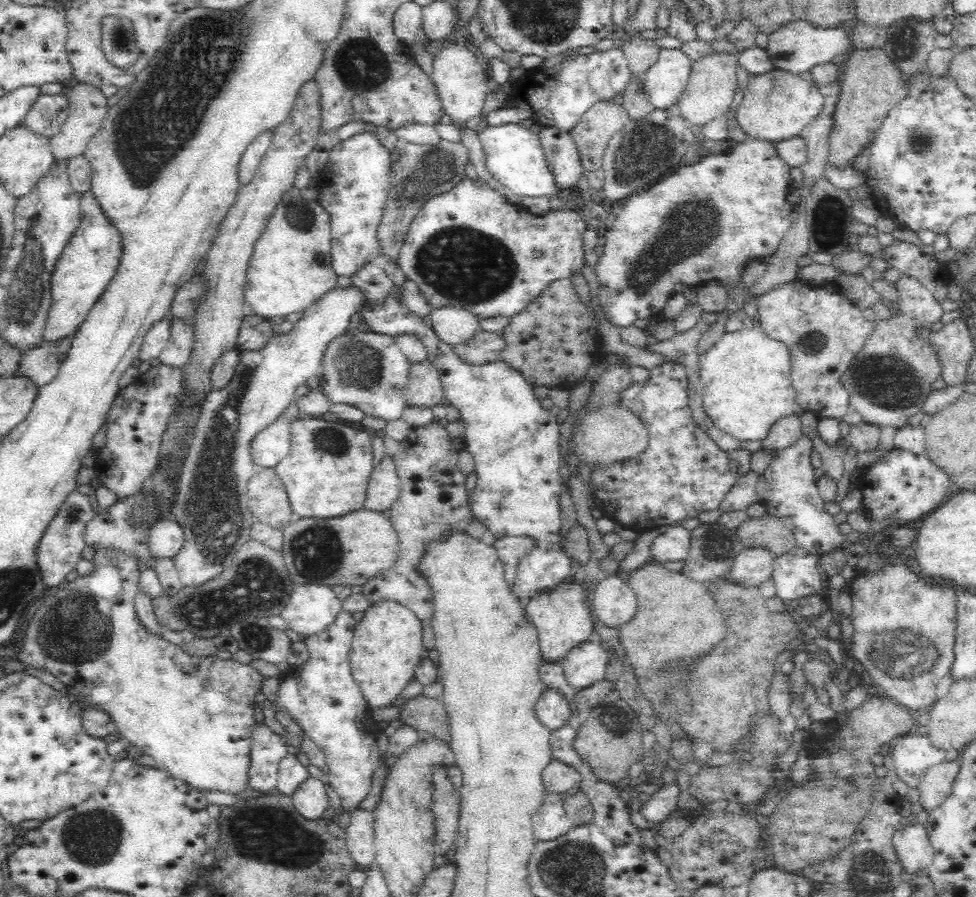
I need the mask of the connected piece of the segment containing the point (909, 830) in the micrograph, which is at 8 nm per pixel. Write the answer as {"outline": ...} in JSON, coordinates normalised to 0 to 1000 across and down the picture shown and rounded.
{"outline":[[[939,915],[919,925],[914,942],[928,972],[935,974],[944,969],[950,970],[955,963],[957,945],[947,919]]]}

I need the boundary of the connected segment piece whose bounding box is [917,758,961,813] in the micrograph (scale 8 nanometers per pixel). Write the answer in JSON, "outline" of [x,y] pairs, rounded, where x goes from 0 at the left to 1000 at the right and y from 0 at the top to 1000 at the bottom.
{"outline":[[[984,845],[974,849],[967,847],[954,854],[949,863],[944,865],[943,874],[940,876],[942,894],[951,906],[975,885],[975,877],[984,855]]]}

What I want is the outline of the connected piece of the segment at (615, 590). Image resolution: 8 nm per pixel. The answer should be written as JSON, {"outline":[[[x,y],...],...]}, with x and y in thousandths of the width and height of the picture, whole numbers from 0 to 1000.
{"outline":[[[633,639],[615,647],[605,674],[613,691],[625,700],[642,696],[653,682],[652,664],[644,656],[641,642]]]}

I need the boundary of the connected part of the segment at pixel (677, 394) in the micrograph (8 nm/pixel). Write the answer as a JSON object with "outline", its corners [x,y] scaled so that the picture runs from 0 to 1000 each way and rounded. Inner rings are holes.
{"outline":[[[680,402],[676,408],[671,408],[665,412],[665,423],[661,427],[648,427],[641,435],[636,437],[636,448],[638,452],[649,462],[655,464],[655,468],[660,473],[662,477],[665,477],[665,498],[655,506],[651,512],[641,514],[638,516],[631,516],[618,525],[611,523],[606,526],[606,551],[608,555],[608,566],[613,566],[620,575],[623,575],[630,580],[633,584],[636,584],[639,589],[651,592],[654,596],[668,591],[671,588],[678,586],[678,584],[684,584],[684,586],[696,585],[697,582],[701,582],[703,577],[713,577],[717,571],[725,571],[725,569],[734,569],[738,562],[741,561],[742,554],[749,547],[749,544],[758,535],[763,528],[768,525],[768,513],[770,513],[770,504],[764,501],[740,501],[738,499],[726,486],[725,483],[714,475],[708,456],[706,455],[706,420],[704,419],[703,409],[700,406],[692,405],[689,402]],[[748,514],[754,514],[756,521],[754,524],[747,522]]]}

